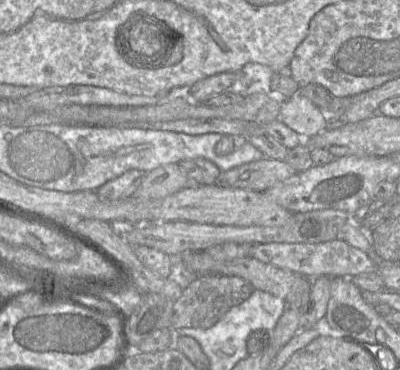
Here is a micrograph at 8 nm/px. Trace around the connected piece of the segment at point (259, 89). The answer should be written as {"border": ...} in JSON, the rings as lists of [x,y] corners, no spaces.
{"border":[[[249,63],[241,70],[241,79],[233,83],[227,92],[233,92],[243,97],[252,94],[271,93],[270,83],[274,72],[267,66]]]}

